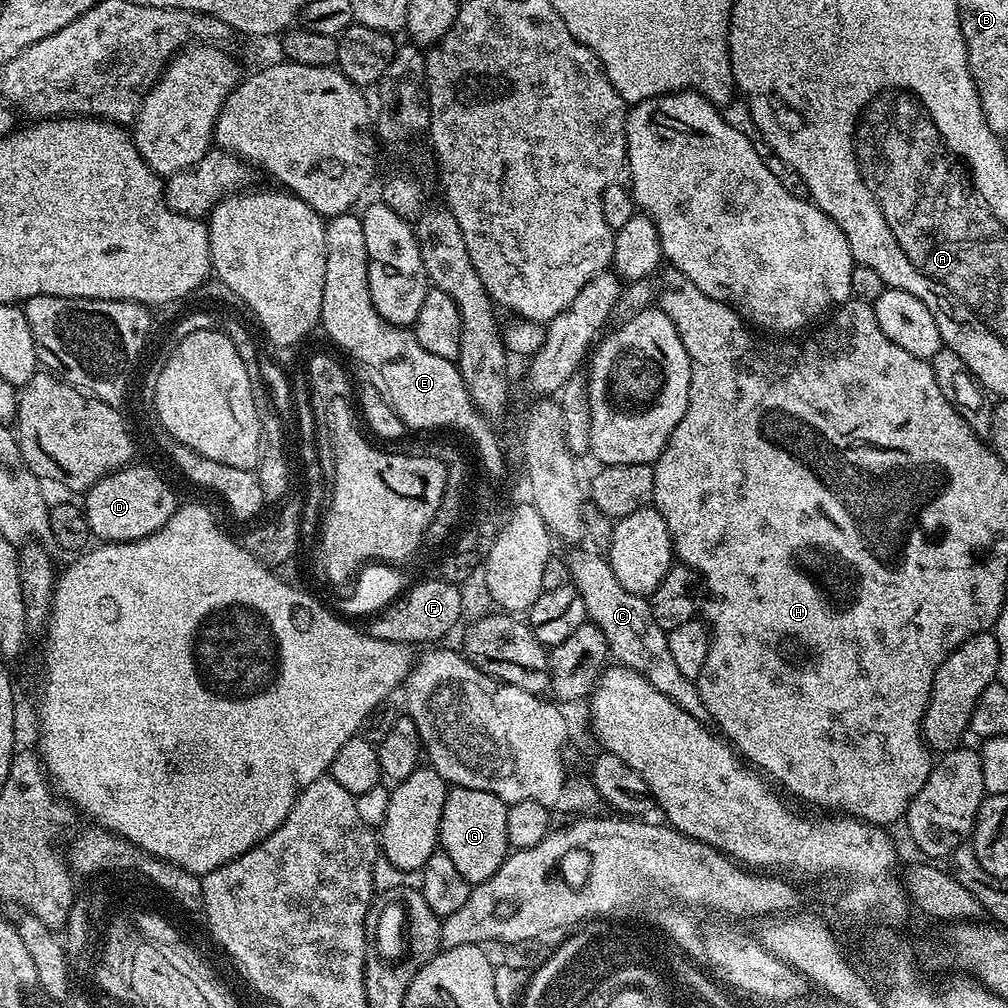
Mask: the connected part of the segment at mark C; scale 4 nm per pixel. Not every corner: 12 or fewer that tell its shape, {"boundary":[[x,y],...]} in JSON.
{"boundary":[[567,555],[609,655],[692,718],[711,716],[671,657],[651,603],[607,559]]}

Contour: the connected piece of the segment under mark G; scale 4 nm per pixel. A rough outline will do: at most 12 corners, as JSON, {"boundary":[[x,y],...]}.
{"boundary":[[453,787],[439,847],[475,886],[510,849],[508,805]]}

